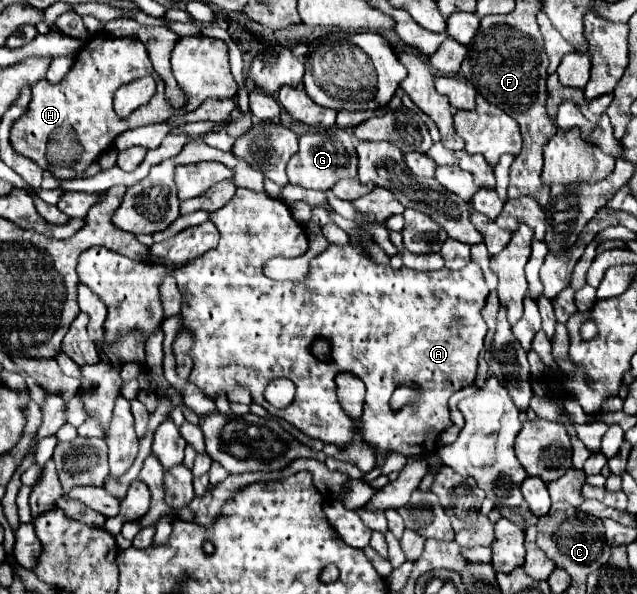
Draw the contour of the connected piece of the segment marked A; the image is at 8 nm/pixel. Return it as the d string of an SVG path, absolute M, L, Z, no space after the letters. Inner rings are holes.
M238 187L234 197L222 209L210 215L210 221L220 229L218 247L174 271L162 265L128 259L106 247L90 247L80 255L76 269L80 283L90 287L102 299L102 303L106 303L108 309L108 317L104 323L104 341L114 343L118 337L124 337L134 329L138 329L144 337L150 337L160 327L163 319L160 301L162 277L174 275L184 295L182 327L188 327L194 333L194 345L190 351L194 367L188 381L202 389L206 397L216 399L220 391L228 393L236 387L250 389L254 403L262 405L270 415L282 417L284 421L292 423L312 439L320 439L336 447L348 447L354 437L360 437L374 449L376 467L384 465L384 457L388 453L400 453L406 457L436 453L438 435L452 425L448 399L454 391L474 383L478 369L476 359L482 351L482 341L488 331L480 315L480 309L484 307L488 297L488 287L484 283L478 263L470 261L460 271L440 269L422 273L406 267L394 271L390 265L372 263L366 251L360 247L330 245L324 253L310 261L310 273L304 283L272 281L262 271L268 259L298 257L308 251L304 225L290 215L290 209L284 201L272 199L264 191ZM316 339L326 339L332 345L330 359L318 359L312 355L312 343ZM342 371L358 375L366 385L366 403L360 419L348 417L336 399L334 377ZM278 377L286 377L296 385L294 401L288 407L280 409L280 415L278 409L272 407L262 395L268 383ZM402 383L420 385L422 395L416 403L394 411L388 401L392 391Z

